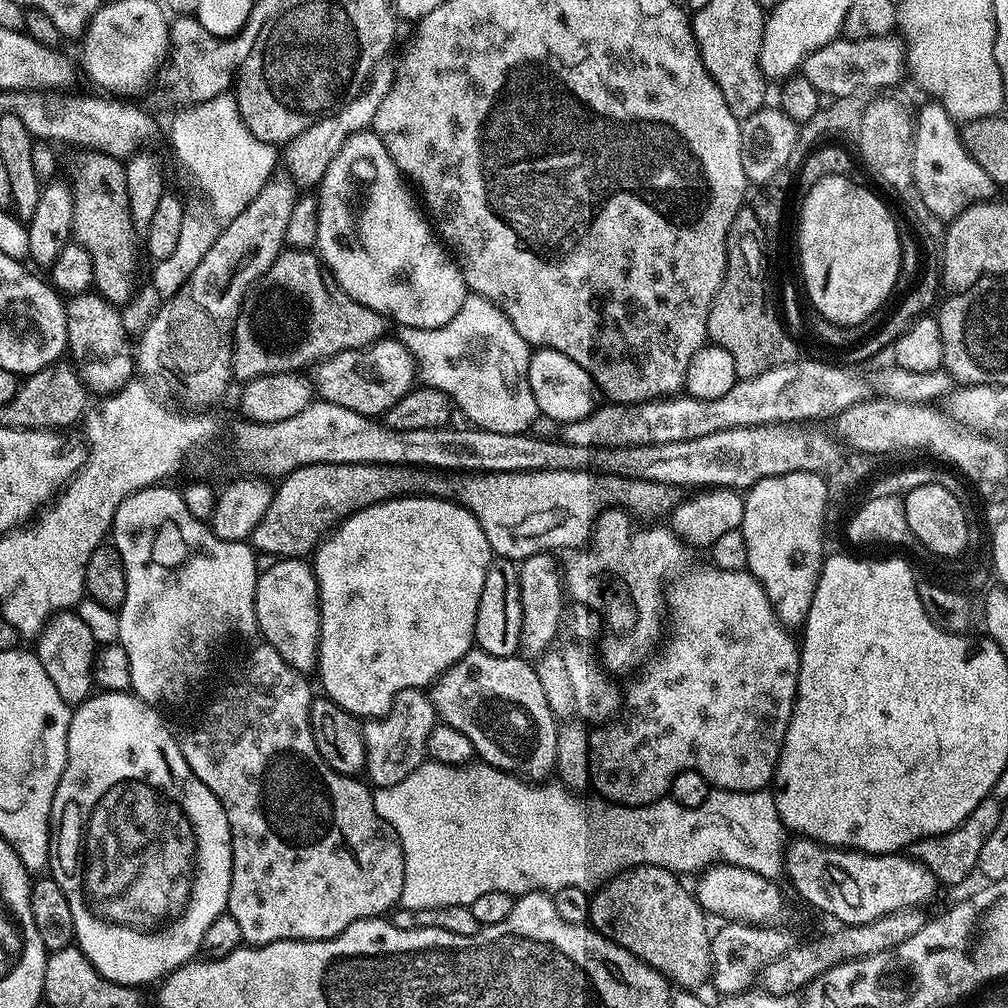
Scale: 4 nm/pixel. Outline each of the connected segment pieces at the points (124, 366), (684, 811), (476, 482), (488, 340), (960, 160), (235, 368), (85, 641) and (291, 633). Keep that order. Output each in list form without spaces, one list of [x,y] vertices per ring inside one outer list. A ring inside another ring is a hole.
[[[81,294],[67,301],[68,347],[76,370],[96,394],[111,394],[134,376],[134,344],[124,333],[124,324],[115,307],[98,294]]]
[[[425,762],[418,766],[418,770],[414,770],[406,778],[402,778],[402,782],[398,782],[394,786],[376,788],[372,797],[374,798],[374,810],[378,810],[380,817],[396,831],[404,851],[404,885],[399,903],[399,907],[402,908],[437,908],[438,906],[458,906],[459,904],[471,906],[474,898],[487,894],[490,890],[502,890],[514,898],[519,898],[525,892],[535,890],[547,890],[549,893],[553,893],[566,886],[595,890],[604,881],[611,880],[619,872],[626,872],[629,868],[637,868],[643,864],[665,868],[677,874],[685,874],[684,872],[696,874],[716,864],[729,864],[730,866],[742,866],[742,870],[754,870],[754,874],[762,874],[769,878],[779,877],[784,870],[782,849],[784,844],[782,834],[784,832],[776,803],[771,791],[768,790],[759,792],[712,790],[709,791],[706,802],[702,802],[702,806],[693,808],[678,806],[678,802],[674,802],[671,798],[655,800],[653,804],[643,804],[641,808],[631,808],[625,804],[614,804],[603,798],[596,798],[591,808],[586,802],[587,799],[574,797],[559,782],[525,782],[508,772],[490,768],[483,762],[477,763],[475,766]]]
[[[542,470],[541,472],[489,472],[487,474],[476,474],[471,477],[466,490],[467,495],[462,498],[464,507],[471,510],[474,518],[478,518],[478,522],[482,526],[482,530],[486,534],[486,542],[490,542],[493,553],[497,557],[506,560],[515,560],[517,562],[528,560],[531,556],[536,556],[540,552],[549,554],[555,553],[555,548],[564,548],[563,550],[572,550],[577,546],[583,545],[589,539],[590,533],[594,527],[596,517],[604,511],[605,508],[621,507],[625,510],[633,510],[637,508],[638,511],[644,512],[647,508],[656,508],[660,504],[660,500],[656,497],[658,492],[657,485],[651,484],[649,480],[627,480],[621,476],[606,476],[599,472],[585,470],[583,472],[571,472],[570,470]]]
[[[469,294],[464,297],[458,314],[454,314],[454,318],[446,322],[446,326],[401,327],[399,331],[400,343],[405,344],[416,359],[419,379],[427,387],[444,392],[458,409],[459,415],[461,412],[468,419],[465,421],[469,425],[498,434],[514,434],[527,431],[529,425],[537,420],[534,394],[531,390],[526,390],[528,382],[516,382],[528,380],[527,374],[516,376],[516,372],[512,372],[510,376],[506,368],[498,370],[498,366],[506,366],[504,358],[498,360],[498,354],[504,356],[504,344],[521,344],[524,339],[496,304],[481,296]],[[488,348],[492,348],[492,354],[488,352]],[[494,378],[498,378],[498,398],[494,396]]]
[[[927,102],[915,113],[916,133],[912,143],[914,158],[914,182],[922,202],[926,202],[930,214],[939,220],[950,221],[962,210],[993,195],[994,185],[985,170],[974,162],[974,158],[964,148],[961,129],[944,107],[935,102]]]
[[[288,248],[255,280],[240,303],[231,335],[232,375],[247,382],[266,374],[311,369],[327,356],[373,344],[385,335],[384,324],[385,317],[354,302],[338,286],[315,251]]]
[[[75,610],[57,612],[47,624],[43,631],[34,640],[34,651],[38,662],[42,662],[42,670],[50,674],[50,682],[58,689],[58,694],[69,706],[81,704],[94,692],[94,681],[92,679],[92,667],[98,647],[94,634],[82,622],[80,615]]]
[[[280,558],[272,569],[257,575],[254,590],[254,610],[256,611],[256,627],[263,643],[274,646],[282,658],[294,670],[305,674],[311,673],[316,666],[316,650],[320,643],[320,592],[316,589],[316,576],[309,561],[304,558]]]

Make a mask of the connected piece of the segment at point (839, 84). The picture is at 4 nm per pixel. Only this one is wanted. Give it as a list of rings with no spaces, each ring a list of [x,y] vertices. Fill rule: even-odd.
[[[899,35],[865,40],[837,38],[810,54],[802,65],[802,74],[825,97],[853,96],[855,92],[888,90],[906,76],[906,44]]]

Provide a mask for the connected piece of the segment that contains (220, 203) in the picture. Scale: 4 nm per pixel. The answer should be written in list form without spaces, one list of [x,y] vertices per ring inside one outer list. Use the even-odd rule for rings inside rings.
[[[233,93],[215,96],[204,103],[185,105],[178,111],[180,112],[175,114],[170,124],[170,144],[174,158],[181,170],[195,183],[193,185],[197,191],[210,200],[216,216],[222,220],[232,220],[258,196],[266,182],[275,175],[274,168],[280,162],[279,149],[250,134],[248,127],[240,120],[240,111]]]

